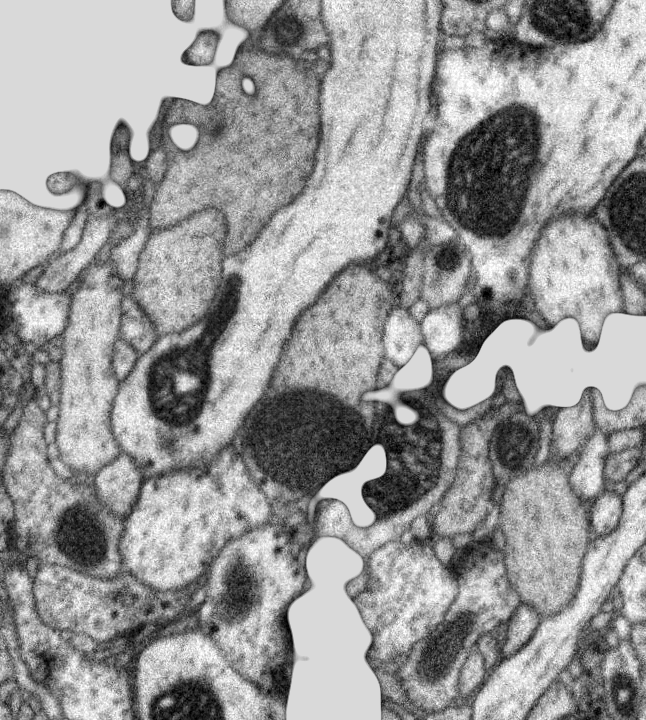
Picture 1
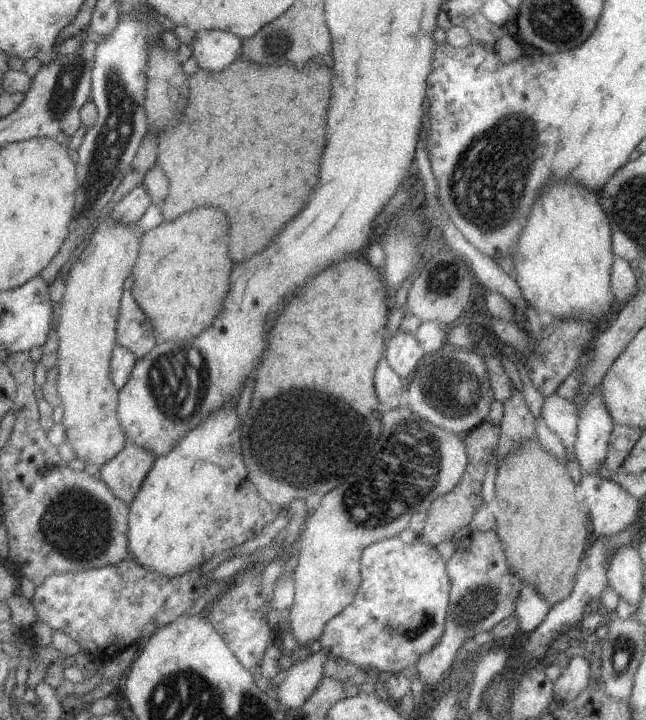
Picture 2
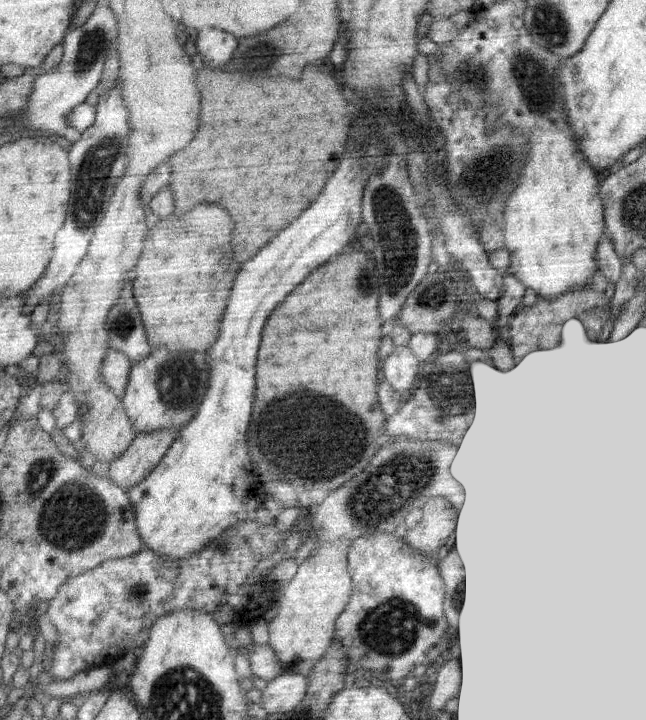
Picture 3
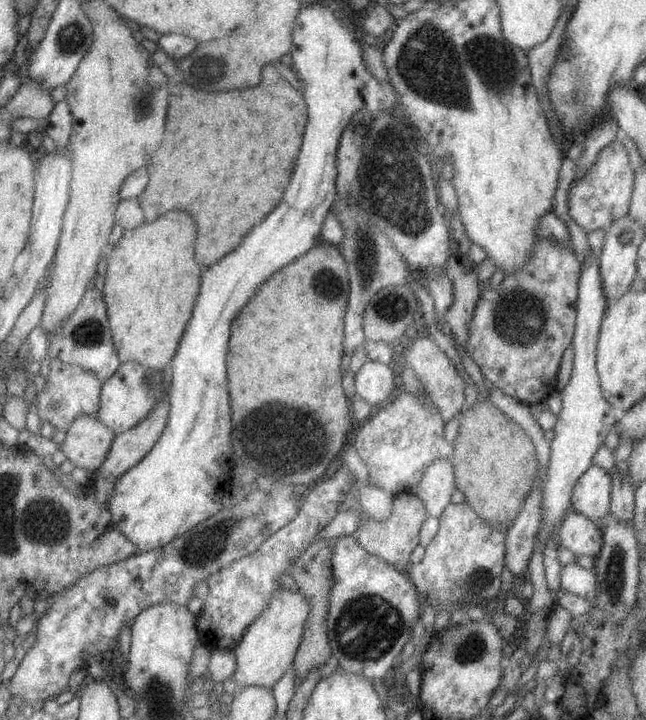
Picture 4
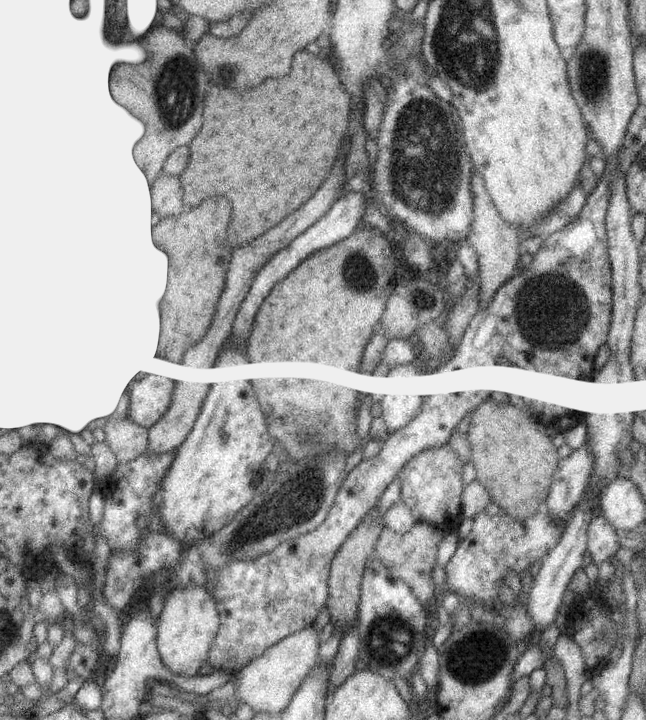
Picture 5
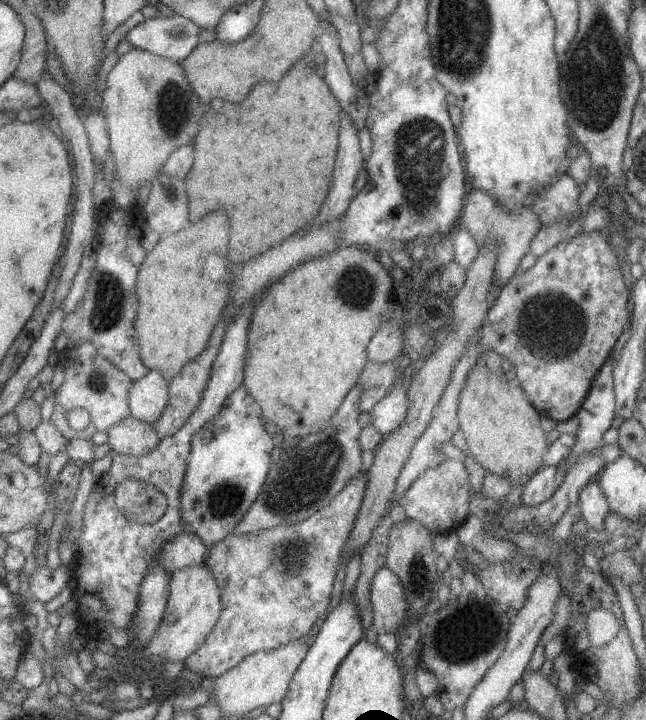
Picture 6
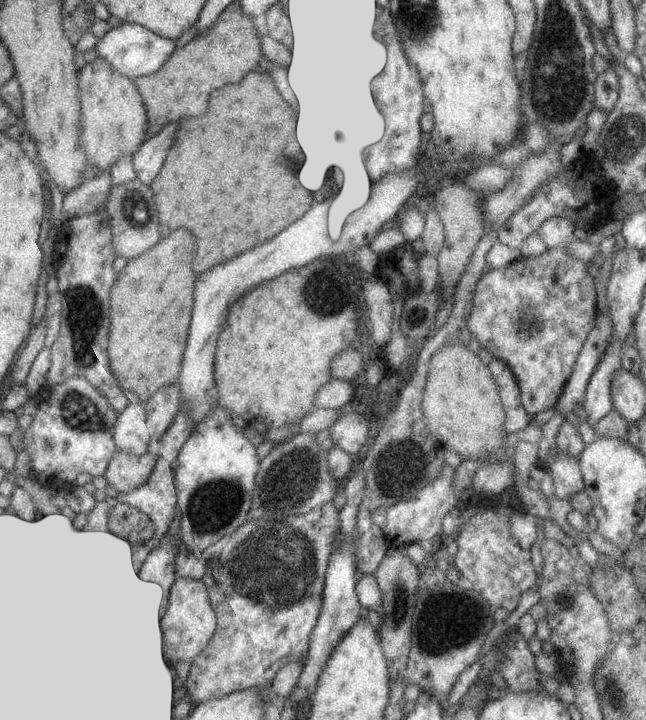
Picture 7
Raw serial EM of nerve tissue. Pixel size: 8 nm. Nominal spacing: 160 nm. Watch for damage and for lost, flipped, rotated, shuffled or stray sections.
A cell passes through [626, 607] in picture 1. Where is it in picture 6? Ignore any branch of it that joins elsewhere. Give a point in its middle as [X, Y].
[593, 506]

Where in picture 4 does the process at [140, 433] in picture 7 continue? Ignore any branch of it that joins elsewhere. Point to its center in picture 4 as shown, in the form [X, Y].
[132, 393]

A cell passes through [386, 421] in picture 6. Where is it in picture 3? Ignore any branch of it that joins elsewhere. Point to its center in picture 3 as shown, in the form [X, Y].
[401, 367]

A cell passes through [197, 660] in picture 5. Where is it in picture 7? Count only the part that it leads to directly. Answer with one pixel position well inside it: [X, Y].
[185, 631]

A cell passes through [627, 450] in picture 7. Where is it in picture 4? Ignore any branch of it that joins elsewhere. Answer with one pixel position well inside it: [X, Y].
[591, 494]

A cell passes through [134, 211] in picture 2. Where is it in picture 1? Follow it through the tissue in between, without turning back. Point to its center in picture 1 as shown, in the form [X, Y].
[62, 274]

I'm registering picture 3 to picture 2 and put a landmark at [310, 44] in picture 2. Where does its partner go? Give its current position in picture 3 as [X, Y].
[310, 44]

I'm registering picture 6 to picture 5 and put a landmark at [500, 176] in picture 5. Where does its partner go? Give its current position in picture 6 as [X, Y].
[499, 188]

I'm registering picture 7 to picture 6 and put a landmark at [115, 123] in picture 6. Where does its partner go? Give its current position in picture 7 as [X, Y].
[80, 141]

